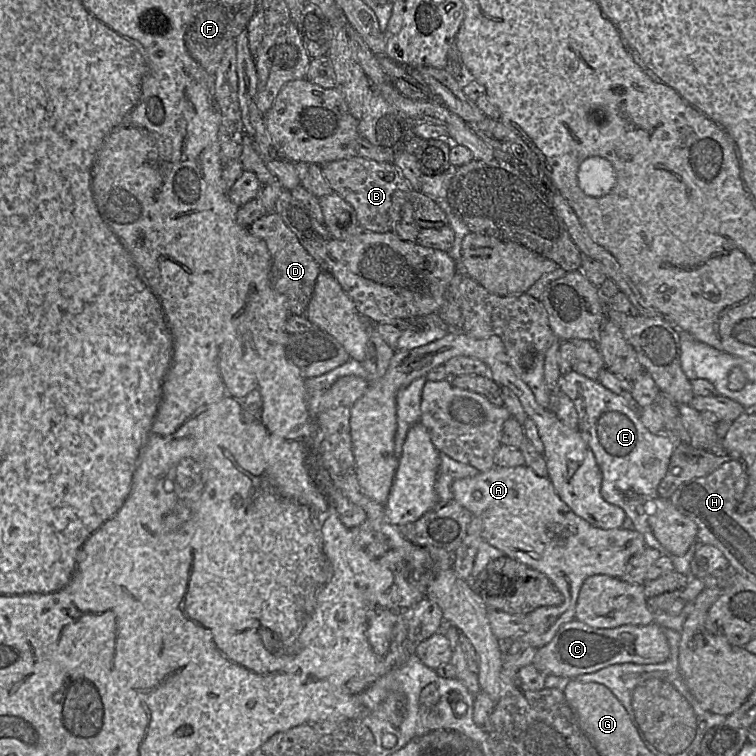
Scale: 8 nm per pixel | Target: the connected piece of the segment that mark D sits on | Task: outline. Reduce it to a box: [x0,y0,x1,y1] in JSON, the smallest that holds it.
[248,211,322,315]

